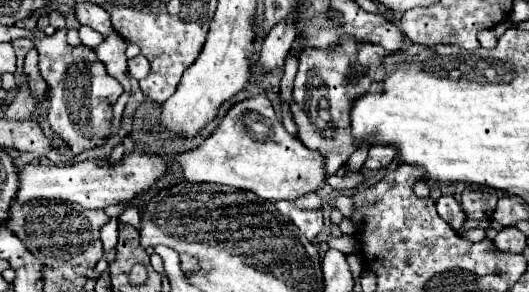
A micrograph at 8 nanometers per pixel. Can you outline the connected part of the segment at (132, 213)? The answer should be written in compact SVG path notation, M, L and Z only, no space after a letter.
M138 202L131 208L128 208L123 214L121 214L118 219L123 224L131 224L132 226L137 226L137 230L140 229L140 211L141 206Z

